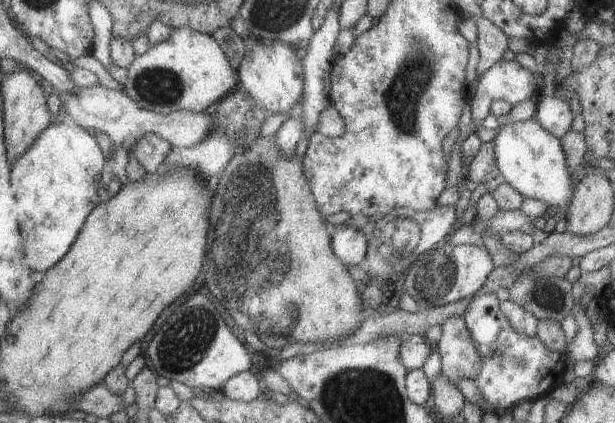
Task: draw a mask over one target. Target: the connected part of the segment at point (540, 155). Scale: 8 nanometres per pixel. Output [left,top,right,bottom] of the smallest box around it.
[495,118,575,233]

